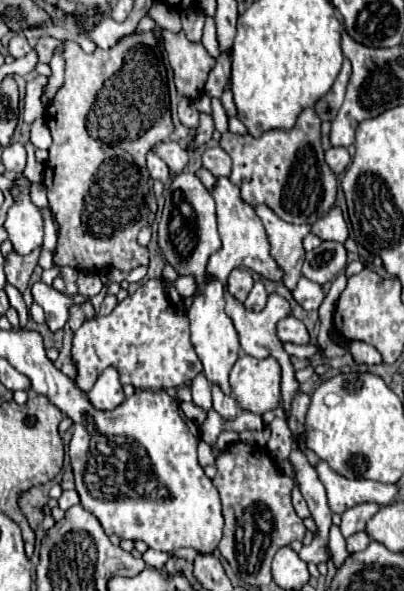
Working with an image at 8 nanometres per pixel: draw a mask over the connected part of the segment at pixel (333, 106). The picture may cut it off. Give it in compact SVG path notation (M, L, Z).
M345 59L343 61L343 69L339 71L331 91L315 103L315 111L317 111L317 115L323 121L333 121L335 119L335 115L337 115L341 103L343 103L343 95L345 95L345 87L347 87L349 75L351 75L351 63Z

